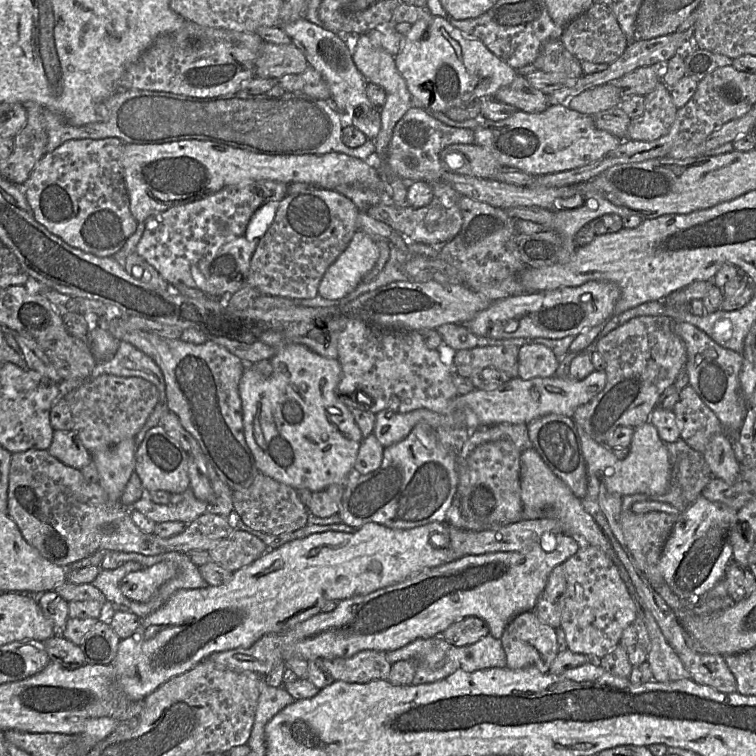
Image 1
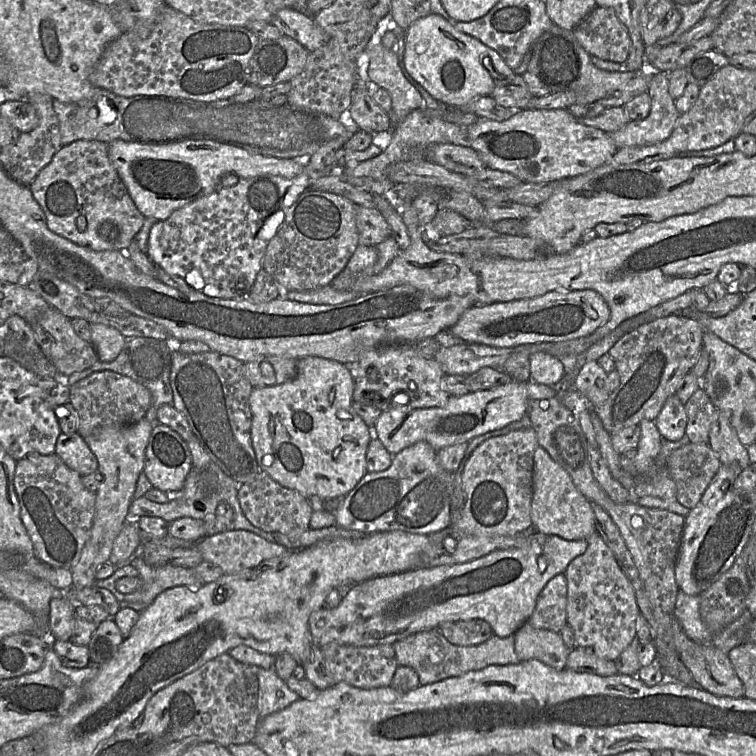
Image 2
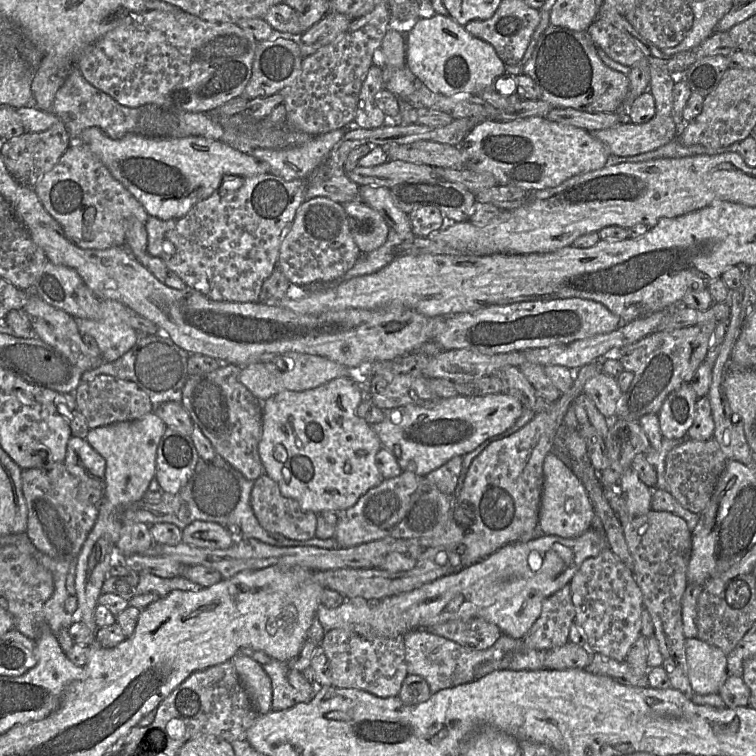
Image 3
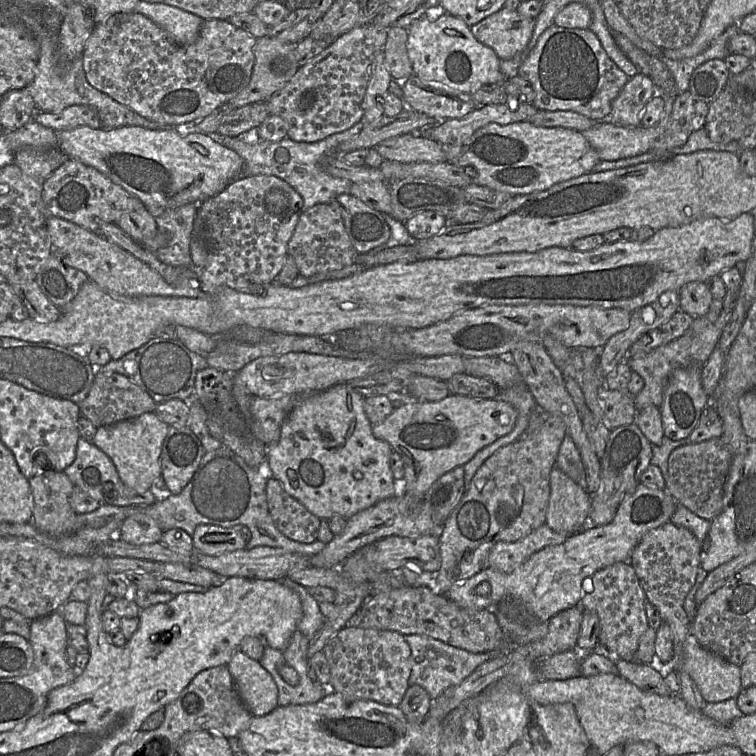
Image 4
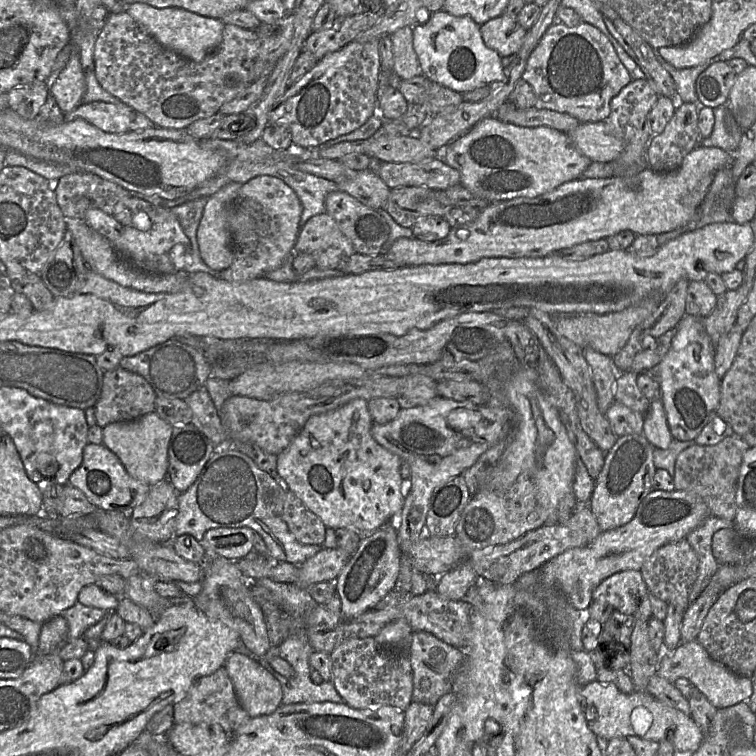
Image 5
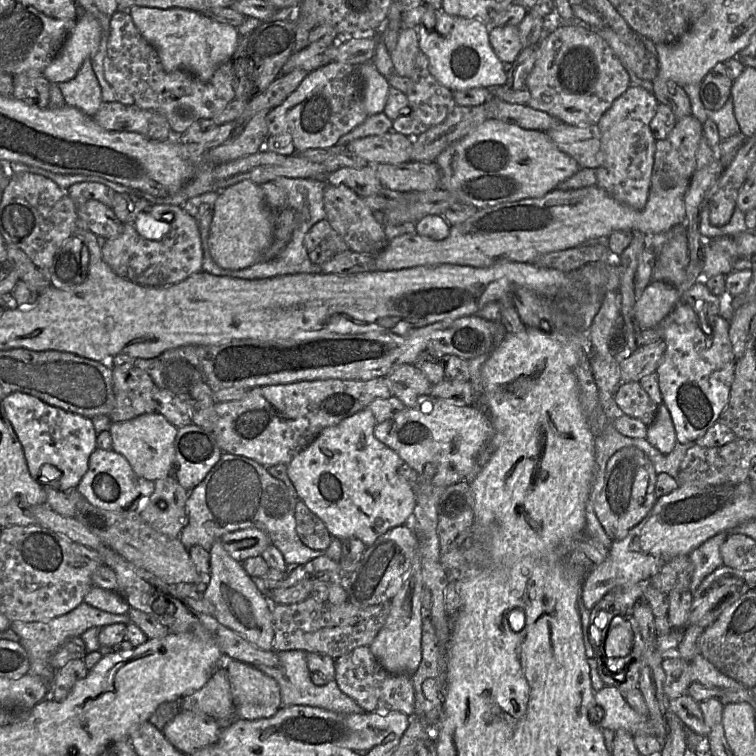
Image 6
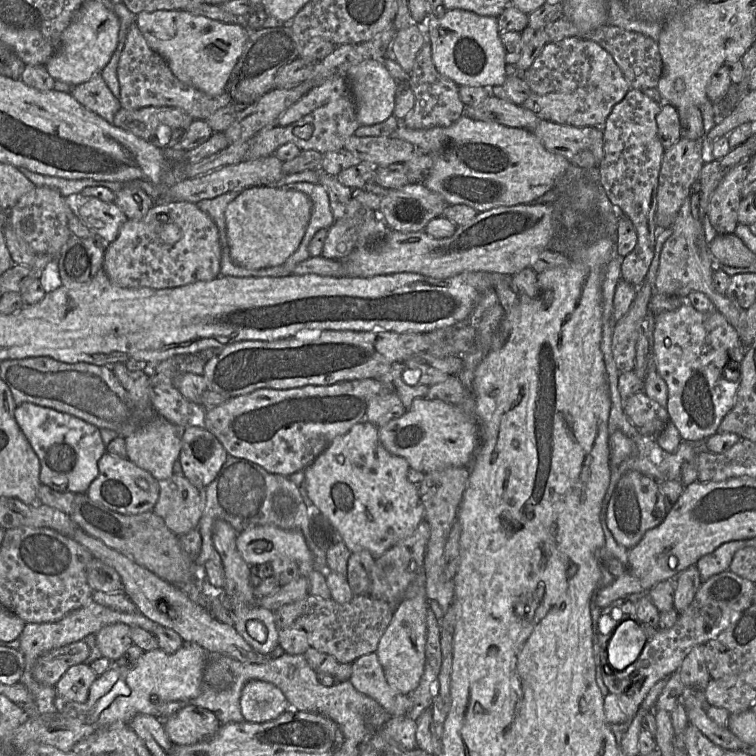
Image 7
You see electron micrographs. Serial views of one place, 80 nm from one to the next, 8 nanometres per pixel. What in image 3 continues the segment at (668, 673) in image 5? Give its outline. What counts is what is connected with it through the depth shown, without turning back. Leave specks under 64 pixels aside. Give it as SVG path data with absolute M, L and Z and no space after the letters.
M699 638L685 639L688 674L696 694L718 694L729 676L727 655Z

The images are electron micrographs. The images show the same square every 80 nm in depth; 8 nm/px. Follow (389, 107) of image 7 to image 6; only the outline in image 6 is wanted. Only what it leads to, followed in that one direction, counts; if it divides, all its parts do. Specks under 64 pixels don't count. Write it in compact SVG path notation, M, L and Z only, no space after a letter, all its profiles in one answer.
M373 61L361 64L359 73L364 106L368 115L382 113L390 89L389 79L378 71Z

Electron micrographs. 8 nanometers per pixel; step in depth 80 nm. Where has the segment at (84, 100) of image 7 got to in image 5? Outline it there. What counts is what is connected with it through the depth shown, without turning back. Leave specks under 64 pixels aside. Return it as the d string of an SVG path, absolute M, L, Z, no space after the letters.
M71 48L70 59L56 81L50 86L50 93L65 114L83 104L82 98L85 91L86 81L80 56L76 49Z

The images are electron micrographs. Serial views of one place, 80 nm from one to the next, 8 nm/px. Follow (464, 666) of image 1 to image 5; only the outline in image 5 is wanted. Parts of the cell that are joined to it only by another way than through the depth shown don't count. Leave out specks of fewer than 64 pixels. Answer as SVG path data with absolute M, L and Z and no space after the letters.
M419 631L413 632L407 648L407 654L411 662L412 670L412 701L434 706L443 695L452 690L454 676L465 661L465 652L447 644L430 633Z

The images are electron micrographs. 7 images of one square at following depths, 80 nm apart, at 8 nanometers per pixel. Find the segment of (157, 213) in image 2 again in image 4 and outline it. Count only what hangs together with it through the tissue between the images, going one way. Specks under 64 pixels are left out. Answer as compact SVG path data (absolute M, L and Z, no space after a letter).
M78 126L57 132L60 149L71 159L90 166L136 196L154 217L166 209L199 204L237 179L244 162L211 136L187 128L121 127L94 129Z

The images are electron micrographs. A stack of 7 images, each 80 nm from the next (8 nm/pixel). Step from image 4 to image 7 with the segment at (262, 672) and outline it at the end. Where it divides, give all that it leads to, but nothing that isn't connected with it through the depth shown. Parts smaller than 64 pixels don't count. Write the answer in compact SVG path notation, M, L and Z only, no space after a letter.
M250 680L242 689L240 708L245 721L264 723L277 719L290 706L284 694L272 683Z

